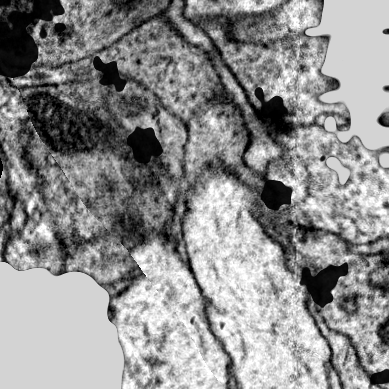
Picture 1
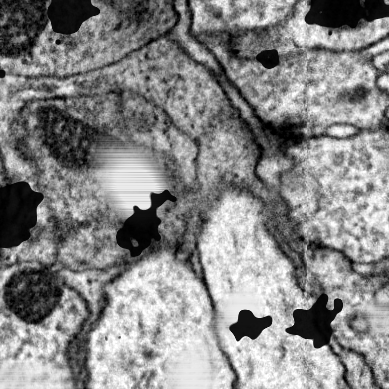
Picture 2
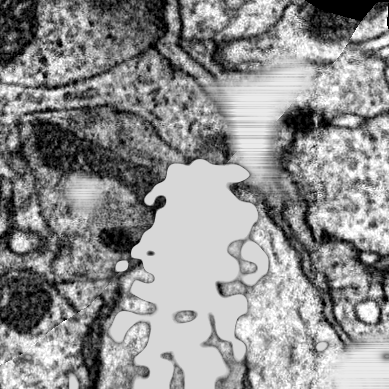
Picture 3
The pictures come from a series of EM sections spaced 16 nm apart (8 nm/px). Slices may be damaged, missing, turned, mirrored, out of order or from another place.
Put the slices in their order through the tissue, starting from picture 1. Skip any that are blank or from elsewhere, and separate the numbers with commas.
1, 2, 3

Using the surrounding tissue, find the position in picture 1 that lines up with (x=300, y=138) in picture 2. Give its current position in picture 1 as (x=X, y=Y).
(x=289, y=126)

